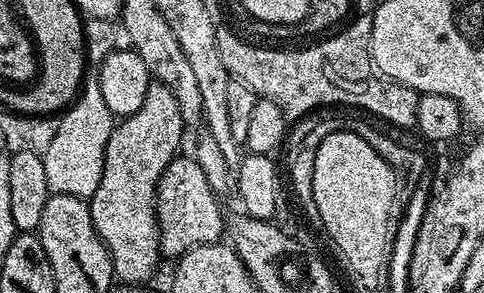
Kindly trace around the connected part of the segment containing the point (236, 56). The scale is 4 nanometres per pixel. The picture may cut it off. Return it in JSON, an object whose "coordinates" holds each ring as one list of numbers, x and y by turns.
{"coordinates":[[372,16,356,17,345,26,347,29,343,33,335,32,330,35,335,37,327,36,322,39,327,41,307,49,267,47,262,43,241,41,236,34,222,27,218,29,220,59,224,59,224,67,233,80,243,81,259,98,276,103,287,118,301,119,319,107,357,107,402,129,413,130,420,94,399,81,381,76,374,68,374,60,370,57]]}

